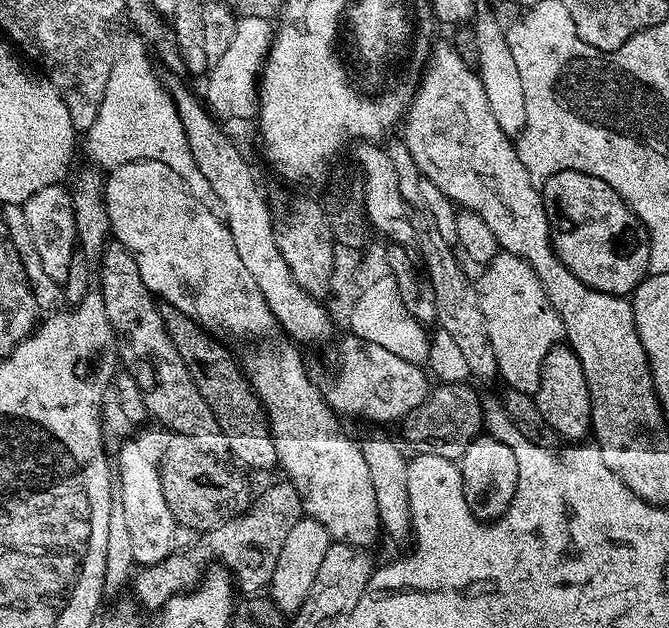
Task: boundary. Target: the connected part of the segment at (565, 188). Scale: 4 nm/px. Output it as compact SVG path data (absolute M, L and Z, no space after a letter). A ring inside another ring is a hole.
M562 170L554 174L544 181L542 195L552 246L556 249L557 258L567 266L570 274L574 274L574 278L578 278L588 288L606 294L627 297L635 292L650 272L650 242L644 224L628 209L628 203L614 189L606 186L602 178L594 178L578 170Z

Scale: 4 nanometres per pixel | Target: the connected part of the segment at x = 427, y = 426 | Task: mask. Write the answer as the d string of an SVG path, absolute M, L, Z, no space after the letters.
M471 383L440 384L433 387L428 397L402 419L404 440L416 447L415 451L429 456L441 456L459 462L466 454L466 446L481 435L484 424L484 408L480 396L471 388Z

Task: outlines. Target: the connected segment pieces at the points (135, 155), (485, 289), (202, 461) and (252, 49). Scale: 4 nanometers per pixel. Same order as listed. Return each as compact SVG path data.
M128 38L125 39L124 45L120 47L120 53L118 58L114 62L114 70L110 70L110 82L106 82L106 94L102 98L102 110L98 110L98 118L94 118L94 126L90 126L90 130L86 133L86 140L88 140L88 156L93 165L100 170L111 170L122 166L126 162L131 160L153 160L154 162L163 162L164 165L170 166L170 170L174 170L174 174L178 174L178 178L182 178L182 182L190 190L190 194L194 194L194 198L198 198L198 202L205 204L211 212L220 212L220 199L218 194L214 194L214 190L210 188L210 182L206 180L205 175L202 174L202 170L198 170L198 166L194 162L194 154L190 154L190 146L186 142L186 134L182 130L182 122L178 118L176 113L176 103L172 101L172 93L166 87L162 81L156 77L156 72L152 69L152 64L154 66L153 57L150 55L150 48L144 40L140 38Z
M501 250L496 253L491 262L483 265L481 272L484 273L481 274L480 280L478 276L475 281L478 306L482 310L482 318L486 318L486 334L490 334L490 346L494 346L499 379L501 381L504 379L508 388L531 393L538 380L538 356L535 356L536 332L545 328L548 332L563 333L562 318L558 314L558 310L554 310L536 271L520 256Z
M169 435L168 445L159 459L160 481L162 494L166 494L166 506L170 506L170 514L174 514L177 525L181 529L189 528L192 534L214 530L223 523L230 522L235 516L242 515L254 499L254 492L248 489L248 484L228 464L223 464L219 455L207 452L197 440L189 436Z
M244 16L237 19L234 38L230 41L226 54L215 60L206 76L208 79L206 104L213 116L224 121L244 120L247 116L257 115L258 77L262 71L264 58L268 54L268 48L272 44L273 35L274 28L268 20Z

